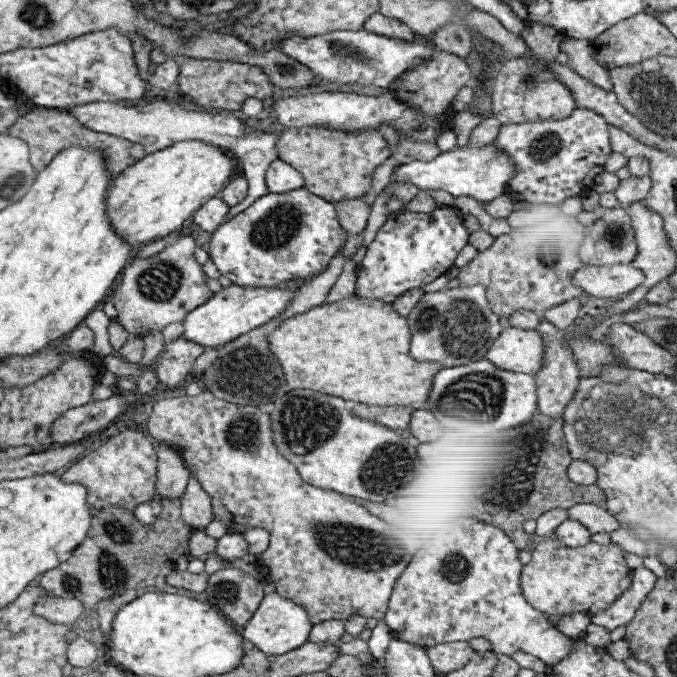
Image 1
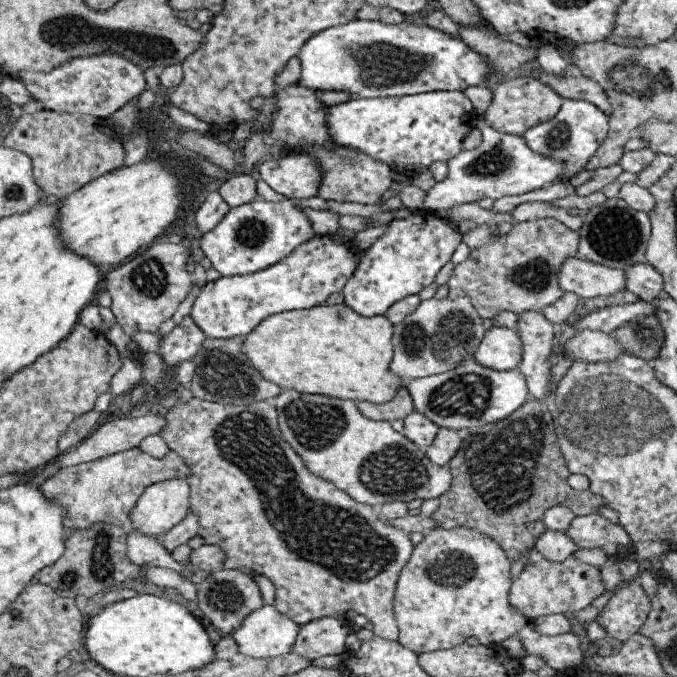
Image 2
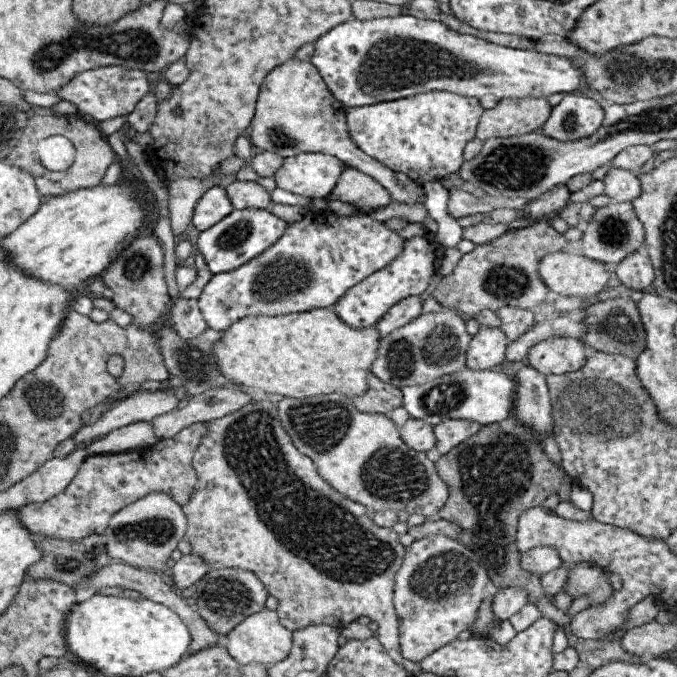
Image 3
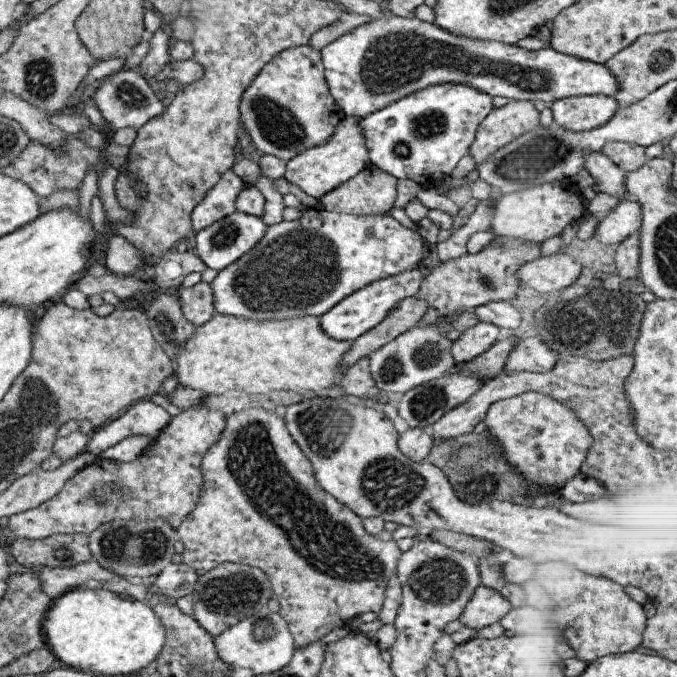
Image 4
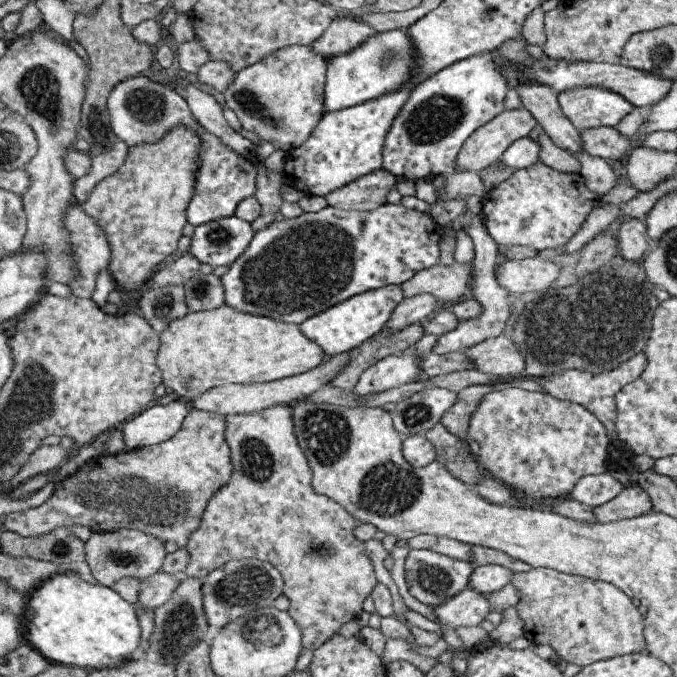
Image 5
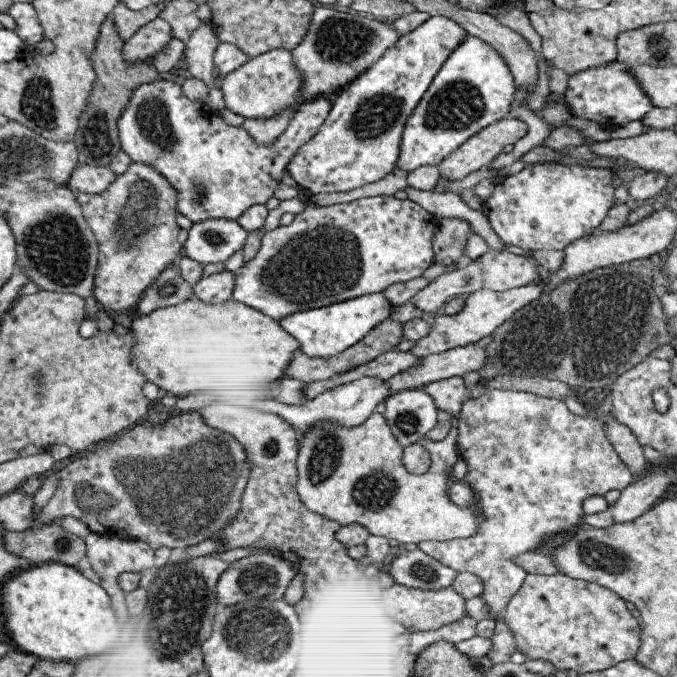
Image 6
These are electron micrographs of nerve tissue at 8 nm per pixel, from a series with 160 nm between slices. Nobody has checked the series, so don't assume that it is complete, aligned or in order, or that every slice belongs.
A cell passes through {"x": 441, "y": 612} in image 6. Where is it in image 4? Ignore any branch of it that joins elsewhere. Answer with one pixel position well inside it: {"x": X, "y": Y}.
{"x": 485, "y": 607}

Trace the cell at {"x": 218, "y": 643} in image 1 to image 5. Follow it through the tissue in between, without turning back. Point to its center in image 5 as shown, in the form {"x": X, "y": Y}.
{"x": 70, "y": 622}

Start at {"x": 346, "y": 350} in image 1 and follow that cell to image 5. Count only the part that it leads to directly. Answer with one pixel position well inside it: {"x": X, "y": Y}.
{"x": 204, "y": 349}

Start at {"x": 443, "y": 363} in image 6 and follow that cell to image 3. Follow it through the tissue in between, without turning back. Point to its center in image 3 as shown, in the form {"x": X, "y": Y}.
{"x": 557, "y": 355}

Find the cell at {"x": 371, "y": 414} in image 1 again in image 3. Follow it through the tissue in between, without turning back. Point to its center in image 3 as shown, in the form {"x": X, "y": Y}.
{"x": 379, "y": 398}

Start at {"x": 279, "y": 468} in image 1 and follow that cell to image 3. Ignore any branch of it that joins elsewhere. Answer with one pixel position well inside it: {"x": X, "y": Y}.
{"x": 257, "y": 505}

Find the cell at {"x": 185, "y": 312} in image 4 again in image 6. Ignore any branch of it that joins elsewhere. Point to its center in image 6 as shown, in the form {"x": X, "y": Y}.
{"x": 216, "y": 288}

